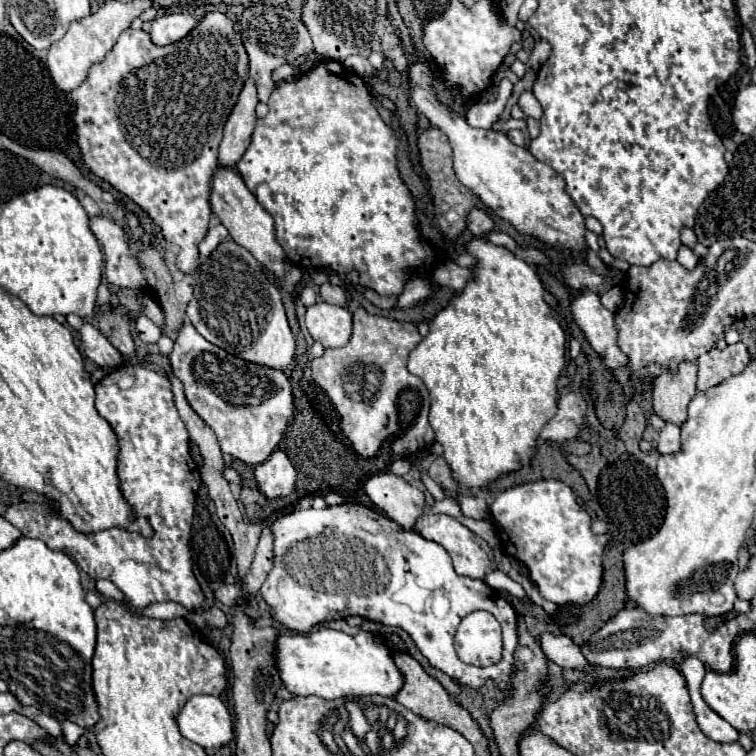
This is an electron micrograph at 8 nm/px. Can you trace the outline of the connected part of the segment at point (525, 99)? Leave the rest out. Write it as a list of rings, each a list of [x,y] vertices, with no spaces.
[[[522,92],[518,104],[520,104],[520,108],[524,110],[524,114],[528,118],[534,118],[534,120],[542,118],[542,106],[540,106],[540,102],[536,100],[536,96],[532,92]]]

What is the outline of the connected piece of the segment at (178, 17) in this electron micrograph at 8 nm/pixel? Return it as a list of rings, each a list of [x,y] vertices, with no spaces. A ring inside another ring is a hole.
[[[182,12],[162,14],[152,20],[150,36],[154,44],[166,46],[166,44],[172,44],[184,38],[194,26],[196,26],[196,18],[190,14],[182,14]]]

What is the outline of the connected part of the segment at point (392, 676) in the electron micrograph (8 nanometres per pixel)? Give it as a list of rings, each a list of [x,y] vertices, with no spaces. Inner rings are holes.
[[[320,628],[308,634],[280,634],[276,642],[276,664],[282,672],[284,686],[298,696],[320,696],[324,700],[354,698],[354,696],[396,696],[404,686],[404,676],[396,666],[390,648],[376,634],[360,630],[358,634],[346,634],[332,628]]]

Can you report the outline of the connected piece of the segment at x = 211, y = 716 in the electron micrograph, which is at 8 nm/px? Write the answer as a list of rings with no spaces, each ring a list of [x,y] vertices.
[[[192,696],[178,716],[182,736],[206,750],[216,750],[234,738],[232,716],[226,704],[216,696]]]

